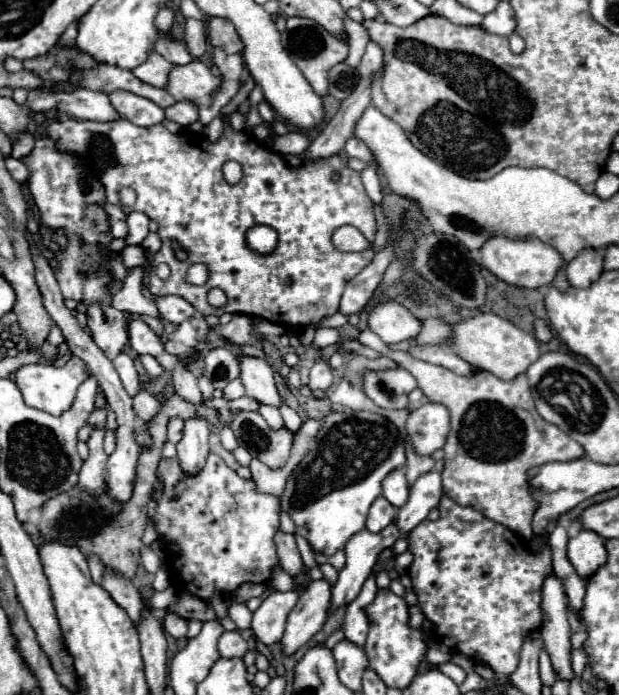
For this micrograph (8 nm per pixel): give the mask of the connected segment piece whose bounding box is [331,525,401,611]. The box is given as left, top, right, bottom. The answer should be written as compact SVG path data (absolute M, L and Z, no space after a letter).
M389 525L381 533L369 533L367 529L363 529L347 541L347 563L339 571L339 579L333 585L331 611L335 611L341 605L347 605L349 601L353 601L353 597L357 597L361 585L365 583L365 577L369 577L369 569L373 569L373 561L377 561L377 553L393 545L399 537L401 533L397 533L397 527Z

